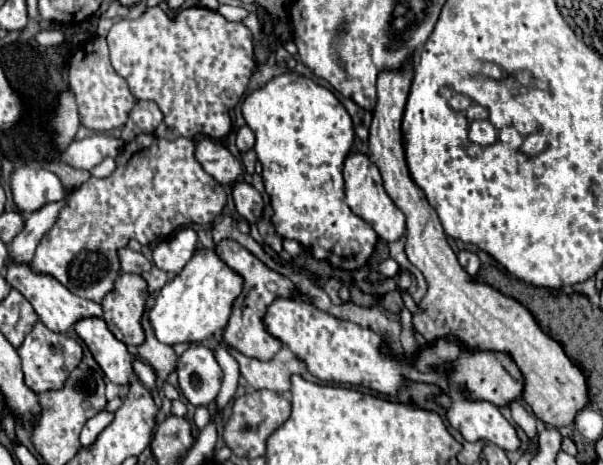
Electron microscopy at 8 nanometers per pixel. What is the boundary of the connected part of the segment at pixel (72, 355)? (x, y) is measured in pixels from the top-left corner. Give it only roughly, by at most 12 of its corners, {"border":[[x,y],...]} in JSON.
{"border":[[35,323],[17,349],[25,385],[61,389],[83,349]]}

